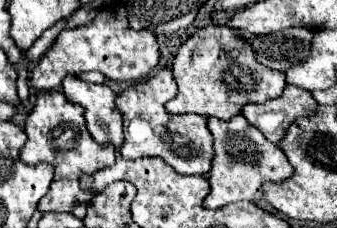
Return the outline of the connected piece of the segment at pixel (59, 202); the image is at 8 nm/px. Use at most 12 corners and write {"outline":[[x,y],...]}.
{"outline":[[40,92],[26,118],[26,164],[56,174],[40,212],[90,202],[80,174],[114,164],[86,132],[84,108]]}

